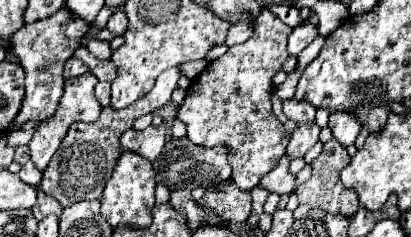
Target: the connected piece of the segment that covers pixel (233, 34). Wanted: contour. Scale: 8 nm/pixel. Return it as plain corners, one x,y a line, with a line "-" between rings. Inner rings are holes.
236,22
236,24
232,24
230,30
228,30
226,46
242,44
242,42
246,42
252,34
254,34
254,24
252,24
252,22

